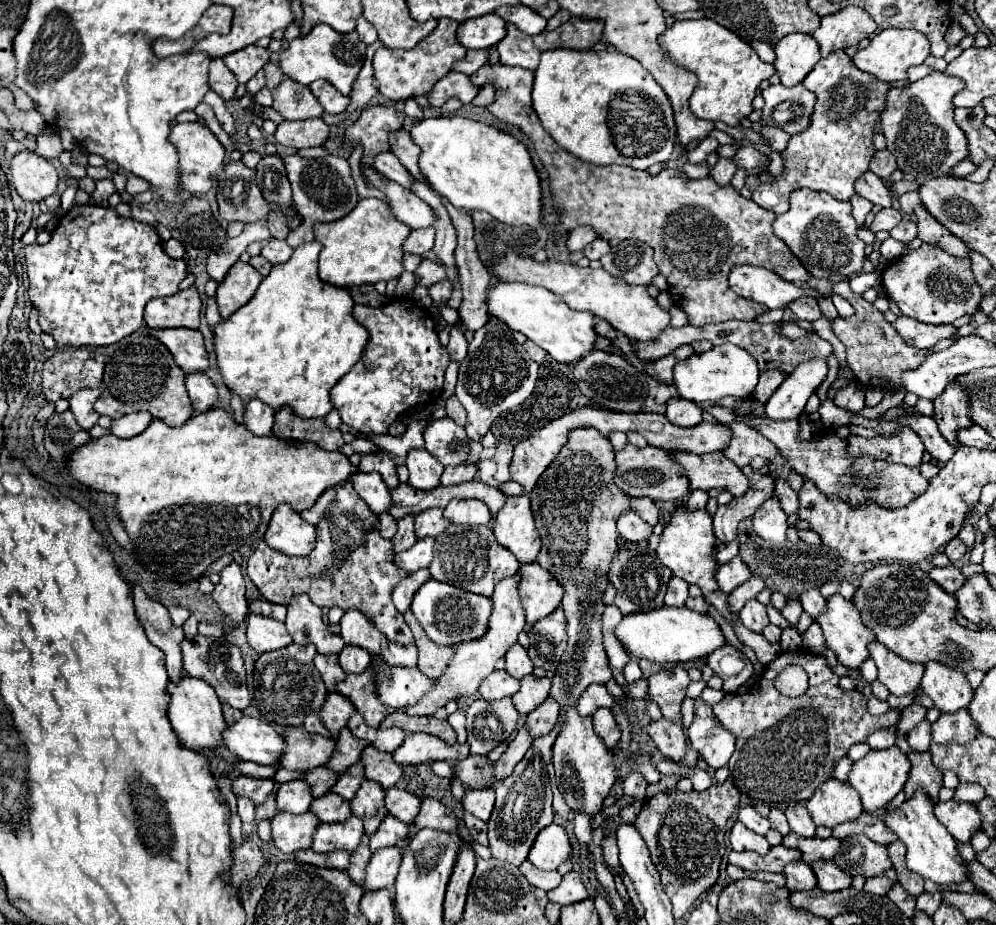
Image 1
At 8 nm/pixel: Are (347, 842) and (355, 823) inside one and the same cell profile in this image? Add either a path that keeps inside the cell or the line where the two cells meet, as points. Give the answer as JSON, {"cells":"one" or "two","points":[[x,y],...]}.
{"cells":"one","points":[[347,827]]}

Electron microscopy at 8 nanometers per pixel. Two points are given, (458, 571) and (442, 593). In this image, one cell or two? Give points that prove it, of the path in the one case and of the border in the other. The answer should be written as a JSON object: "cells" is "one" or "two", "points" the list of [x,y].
{"cells":"two","points":[[431,577],[452,586],[457,586],[462,590],[491,598]]}

